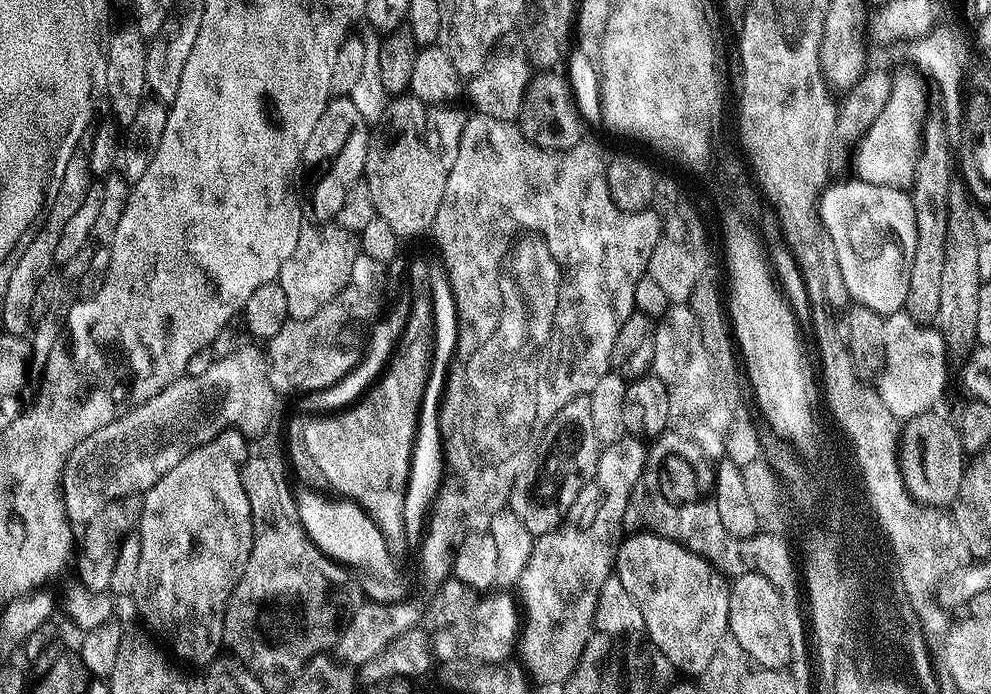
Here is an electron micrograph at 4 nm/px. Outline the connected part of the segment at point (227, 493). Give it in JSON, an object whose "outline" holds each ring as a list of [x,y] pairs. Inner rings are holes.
{"outline":[[[235,430],[218,434],[210,442],[186,454],[174,470],[165,474],[142,496],[144,509],[138,525],[138,578],[132,585],[130,596],[136,599],[136,608],[141,618],[153,628],[151,631],[157,637],[168,639],[167,651],[177,661],[211,665],[221,655],[224,611],[228,609],[228,599],[236,588],[252,549],[250,498],[246,498],[246,490],[242,490],[242,469],[250,455],[248,444],[243,434]]]}

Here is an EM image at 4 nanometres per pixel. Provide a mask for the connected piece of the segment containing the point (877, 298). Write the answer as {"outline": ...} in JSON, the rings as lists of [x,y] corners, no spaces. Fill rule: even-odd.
{"outline":[[[851,178],[846,184],[829,183],[821,191],[818,201],[818,215],[823,231],[830,239],[831,247],[838,254],[838,266],[846,282],[849,297],[859,307],[874,310],[886,317],[892,312],[901,311],[907,298],[907,282],[902,274],[907,273],[909,261],[914,256],[915,248],[915,212],[911,195],[904,199],[904,220],[896,220],[896,198],[904,193],[903,188],[874,186],[859,178]],[[896,228],[904,228],[904,256],[907,260],[896,260]]]}

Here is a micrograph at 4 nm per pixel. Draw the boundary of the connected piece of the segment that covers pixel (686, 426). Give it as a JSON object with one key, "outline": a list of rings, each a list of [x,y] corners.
{"outline":[[[672,304],[666,316],[672,321],[657,327],[651,371],[666,386],[666,394],[670,394],[671,423],[675,431],[690,438],[704,457],[719,461],[724,456],[726,430],[730,430],[732,421],[738,416],[738,412],[732,409],[729,381],[716,367],[710,354],[706,354],[706,346],[696,329],[696,319],[687,304]]]}

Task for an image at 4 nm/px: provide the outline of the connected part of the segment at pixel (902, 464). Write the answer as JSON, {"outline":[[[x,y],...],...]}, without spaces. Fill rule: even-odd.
{"outline":[[[935,411],[924,412],[903,425],[898,467],[904,479],[905,490],[916,503],[944,510],[958,498],[958,490],[966,471],[966,453],[957,425],[936,415]]]}

